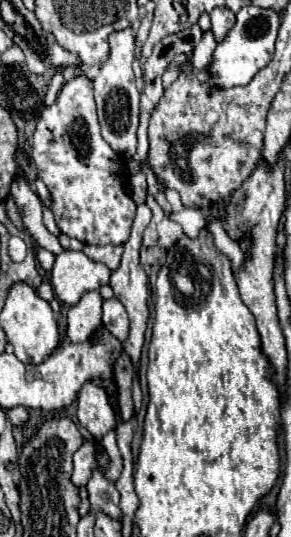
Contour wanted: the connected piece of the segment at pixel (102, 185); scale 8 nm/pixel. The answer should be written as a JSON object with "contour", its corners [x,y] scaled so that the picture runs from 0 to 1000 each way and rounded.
{"contour":[[[275,138],[241,153],[220,153],[192,190],[158,201],[151,216],[131,227],[103,294],[131,313],[131,331],[165,346],[186,369],[179,395],[213,436],[302,454],[419,454],[440,447],[467,380],[433,358],[440,320],[426,302],[412,302],[412,291],[344,253],[344,231],[330,220],[330,194],[316,179],[316,149],[302,142]]]}

